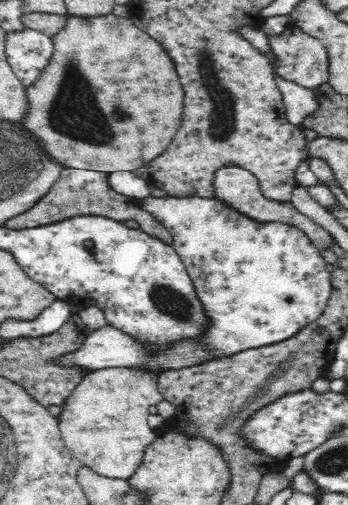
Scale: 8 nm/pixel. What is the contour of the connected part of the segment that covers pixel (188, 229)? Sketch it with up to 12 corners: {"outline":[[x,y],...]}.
{"outline":[[214,197],[137,202],[210,319],[157,354],[106,324],[58,366],[160,372],[285,341],[331,273],[301,230]]}

